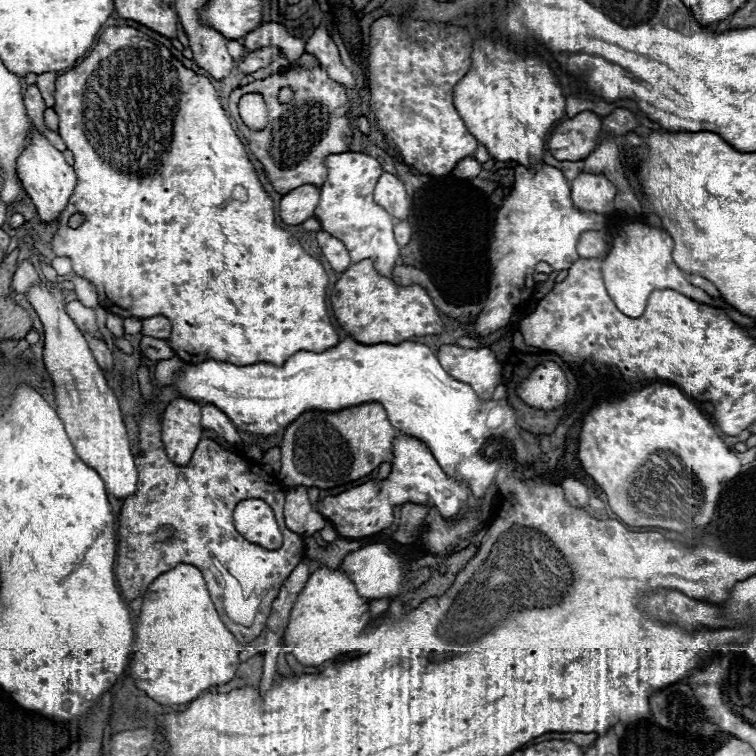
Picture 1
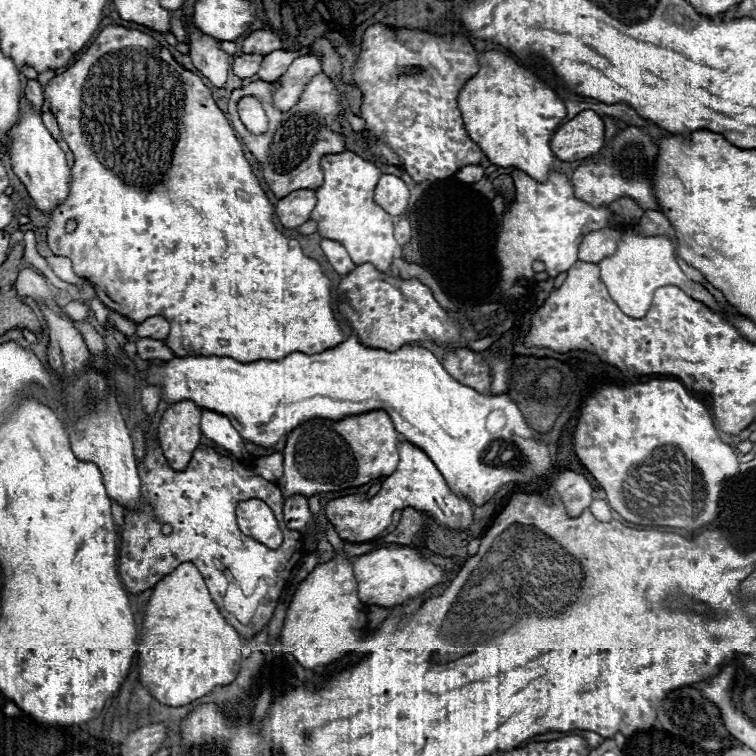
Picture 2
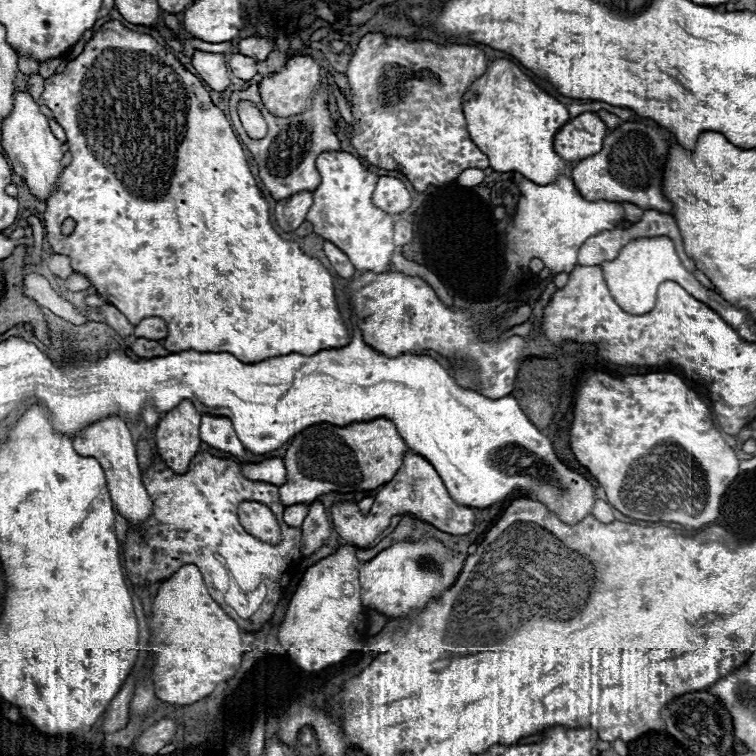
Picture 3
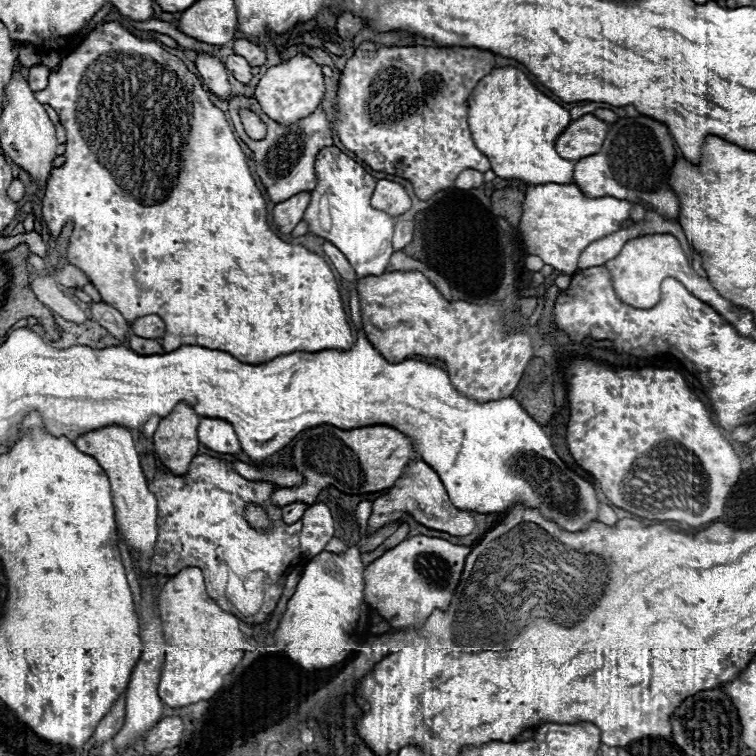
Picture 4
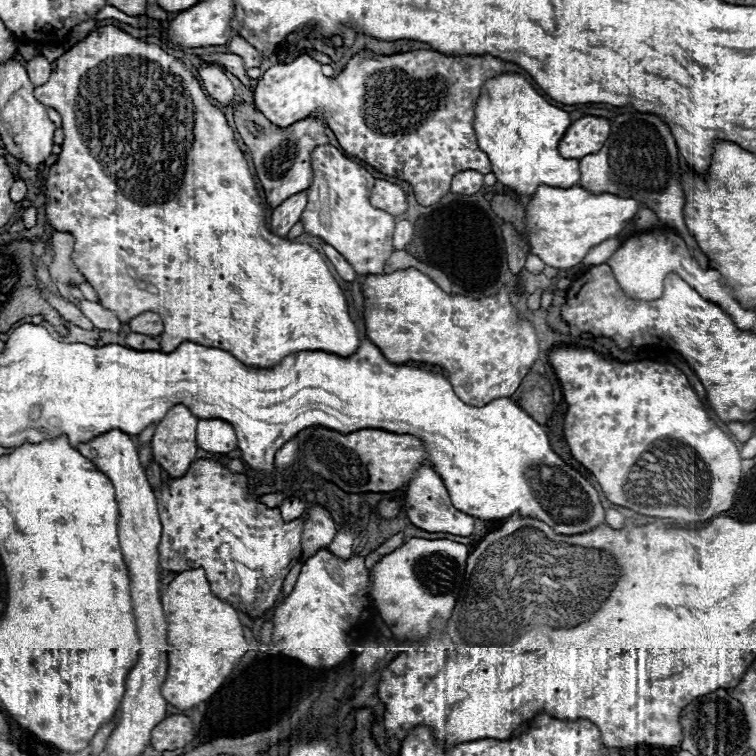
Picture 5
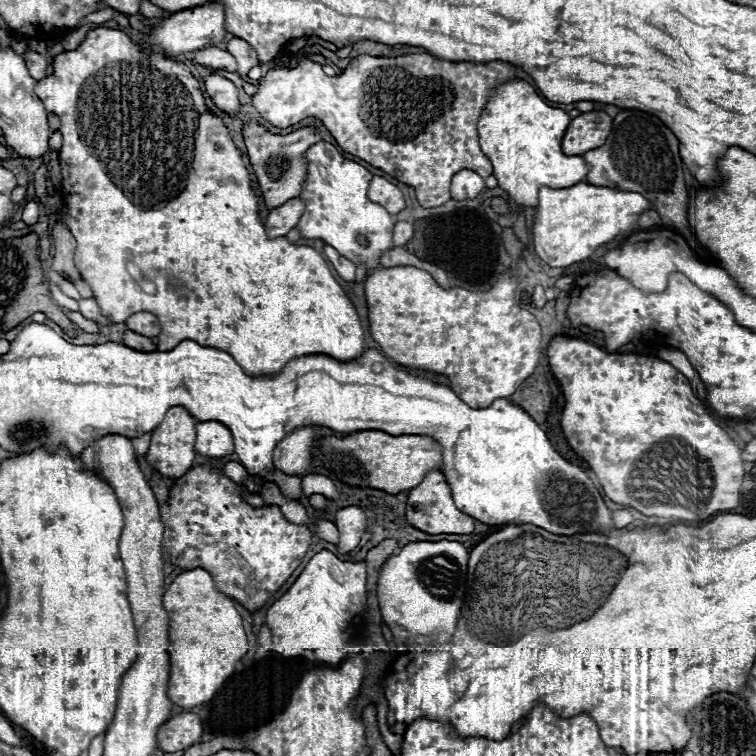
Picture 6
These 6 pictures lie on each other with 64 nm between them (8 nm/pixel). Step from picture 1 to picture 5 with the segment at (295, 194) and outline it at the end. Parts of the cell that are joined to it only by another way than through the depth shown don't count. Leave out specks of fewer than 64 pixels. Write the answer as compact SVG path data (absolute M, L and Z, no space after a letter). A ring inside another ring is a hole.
M306 192L294 194L288 200L284 200L280 206L276 206L272 210L272 222L270 222L270 230L278 236L286 236L290 232L290 228L300 220L304 208L306 208L308 196Z

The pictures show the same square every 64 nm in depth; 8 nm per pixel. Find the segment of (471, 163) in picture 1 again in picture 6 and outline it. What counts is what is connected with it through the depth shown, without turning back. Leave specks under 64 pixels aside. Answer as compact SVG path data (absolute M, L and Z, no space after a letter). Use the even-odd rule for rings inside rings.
M460 170L452 178L452 198L454 200L472 200L484 190L484 178L472 170Z

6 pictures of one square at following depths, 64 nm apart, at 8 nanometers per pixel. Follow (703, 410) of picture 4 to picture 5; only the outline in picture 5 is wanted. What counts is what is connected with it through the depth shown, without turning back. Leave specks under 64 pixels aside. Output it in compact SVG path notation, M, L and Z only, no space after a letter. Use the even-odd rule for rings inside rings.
M554 348L550 352L550 364L556 370L560 384L564 388L564 398L568 404L568 412L564 418L564 436L566 442L570 446L572 456L588 470L596 476L602 492L606 494L606 498L618 506L630 508L638 514L644 516L654 516L654 518L672 518L678 520L680 524L690 524L690 522L704 522L708 518L714 518L726 510L732 508L732 500L734 500L734 492L742 480L742 470L740 470L740 452L734 446L734 442L730 440L730 436L726 436L708 416L704 404L700 402L698 394L690 388L688 378L672 364L660 364L660 362L652 362L652 360L640 360L640 362L616 362L616 360L604 360L600 358L600 354L592 352L592 350L584 350L584 348Z

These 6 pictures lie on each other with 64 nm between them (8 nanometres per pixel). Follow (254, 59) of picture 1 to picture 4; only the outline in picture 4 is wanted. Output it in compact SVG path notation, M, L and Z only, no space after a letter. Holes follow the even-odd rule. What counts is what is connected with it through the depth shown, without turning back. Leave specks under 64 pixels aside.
M232 54L226 58L226 68L232 72L232 76L244 84L252 80L252 66L248 64L246 58L240 58L238 54Z

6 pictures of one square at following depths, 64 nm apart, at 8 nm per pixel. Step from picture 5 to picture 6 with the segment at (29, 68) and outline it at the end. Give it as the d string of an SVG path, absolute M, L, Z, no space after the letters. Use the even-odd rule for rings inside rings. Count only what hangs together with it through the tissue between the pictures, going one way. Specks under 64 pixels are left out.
M26 52L24 54L24 60L26 60L26 66L28 66L30 76L34 80L42 80L42 78L48 76L48 72L46 72L48 64L46 64L46 58L44 56L40 56L38 52Z

